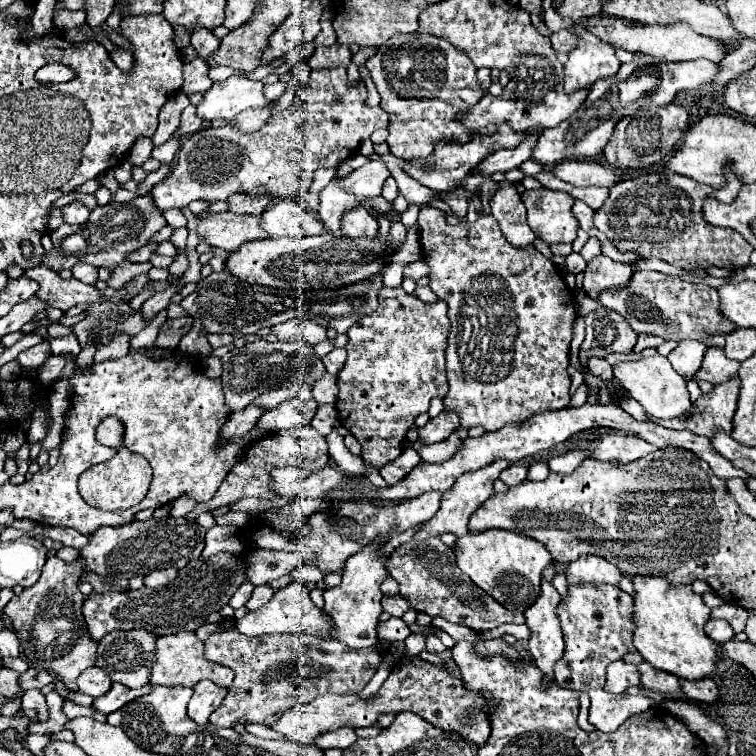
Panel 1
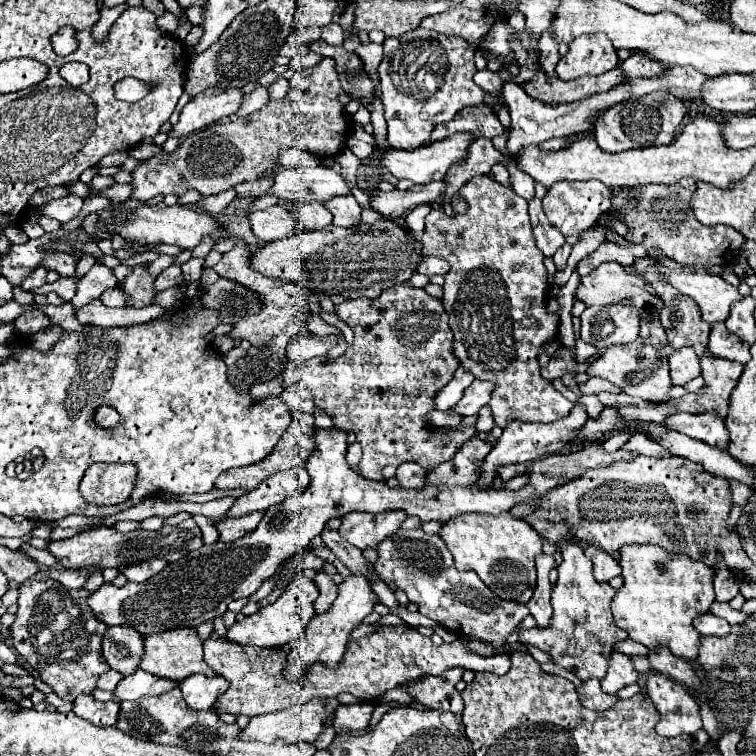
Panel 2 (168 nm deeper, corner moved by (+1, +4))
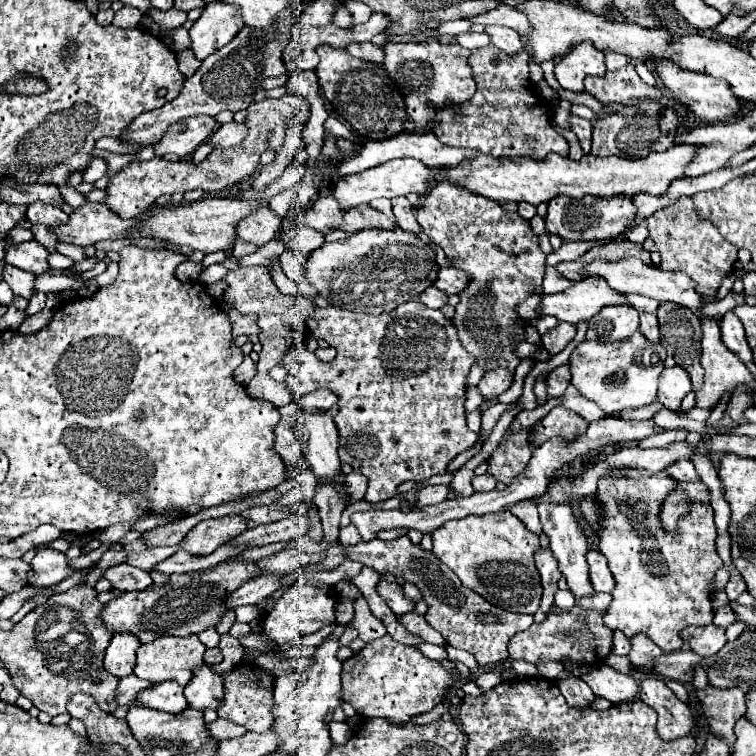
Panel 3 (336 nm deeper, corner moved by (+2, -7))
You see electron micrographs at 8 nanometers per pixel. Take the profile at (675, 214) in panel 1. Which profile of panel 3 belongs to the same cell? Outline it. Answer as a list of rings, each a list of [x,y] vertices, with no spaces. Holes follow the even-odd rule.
[[[683,195],[677,201],[673,201],[669,207],[663,207],[655,211],[649,217],[647,223],[649,235],[643,243],[647,251],[657,251],[661,255],[661,265],[665,271],[681,271],[687,273],[691,279],[695,279],[699,293],[703,295],[715,295],[721,279],[733,271],[733,265],[737,261],[737,249],[727,243],[717,227],[711,223],[703,223],[693,209],[691,197]]]

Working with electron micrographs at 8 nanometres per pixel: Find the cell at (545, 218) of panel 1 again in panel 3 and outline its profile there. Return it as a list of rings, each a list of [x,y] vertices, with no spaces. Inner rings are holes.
[[[555,197],[549,201],[547,209],[547,231],[551,235],[559,235],[563,241],[595,241],[595,239],[611,239],[627,229],[633,221],[635,207],[631,199],[601,199],[601,197]]]

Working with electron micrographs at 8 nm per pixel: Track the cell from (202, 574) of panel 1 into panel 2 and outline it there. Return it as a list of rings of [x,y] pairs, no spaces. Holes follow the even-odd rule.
[[[336,426],[328,430],[316,428],[314,432],[314,450],[308,458],[310,486],[294,498],[288,498],[266,510],[258,528],[244,538],[234,542],[216,542],[214,546],[202,546],[198,550],[188,552],[178,562],[168,564],[160,574],[148,578],[146,582],[126,582],[122,588],[112,584],[102,584],[90,598],[88,606],[94,610],[96,618],[106,626],[130,626],[142,636],[158,634],[170,628],[180,626],[198,626],[206,620],[214,620],[216,616],[224,616],[228,604],[238,598],[252,596],[264,580],[272,578],[280,564],[288,560],[294,552],[302,550],[310,544],[314,536],[318,536],[326,522],[338,516],[346,516],[350,512],[386,512],[386,510],[404,510],[412,516],[418,516],[422,522],[438,520],[446,522],[452,516],[466,512],[484,512],[484,514],[502,514],[514,508],[520,502],[534,504],[542,496],[548,494],[550,488],[566,484],[570,480],[580,478],[588,468],[608,466],[618,460],[634,460],[638,452],[618,450],[606,452],[602,446],[592,444],[580,452],[572,454],[554,454],[540,458],[532,464],[528,474],[530,482],[520,490],[478,490],[476,486],[468,488],[432,488],[426,486],[422,490],[404,490],[390,488],[386,482],[374,482],[358,472],[354,472],[346,462],[346,432]]]

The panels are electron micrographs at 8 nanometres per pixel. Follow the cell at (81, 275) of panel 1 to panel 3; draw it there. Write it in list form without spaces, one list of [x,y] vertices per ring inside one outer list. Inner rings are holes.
[[[5,241],[5,259],[13,267],[19,267],[23,271],[29,271],[33,275],[43,275],[51,271],[51,265],[47,263],[49,251],[39,241],[25,241],[25,243],[13,243]]]

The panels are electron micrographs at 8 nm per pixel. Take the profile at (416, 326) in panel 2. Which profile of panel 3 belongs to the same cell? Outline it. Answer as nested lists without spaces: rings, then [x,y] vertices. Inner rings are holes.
[[[421,301],[401,303],[395,311],[381,313],[381,315],[363,315],[363,313],[353,313],[353,311],[347,311],[347,309],[339,309],[339,307],[327,307],[327,309],[315,309],[309,315],[309,319],[307,319],[307,327],[309,327],[309,331],[311,331],[313,337],[325,339],[331,347],[335,347],[337,349],[337,357],[333,361],[329,361],[329,363],[323,363],[313,353],[307,353],[307,349],[289,349],[289,353],[283,357],[283,365],[289,369],[287,379],[285,379],[285,385],[289,387],[289,391],[293,395],[303,395],[303,391],[329,389],[329,391],[333,391],[339,397],[339,401],[337,401],[339,413],[335,415],[335,425],[337,425],[339,435],[341,435],[339,457],[341,457],[343,463],[351,465],[355,471],[361,471],[367,477],[369,487],[367,487],[365,499],[369,503],[379,503],[379,501],[385,501],[389,497],[395,497],[397,495],[397,485],[403,483],[403,481],[425,481],[425,479],[429,479],[433,475],[445,473],[447,467],[449,467],[449,463],[459,453],[467,451],[469,447],[473,447],[477,443],[479,435],[467,429],[467,425],[465,425],[465,409],[463,409],[467,373],[469,373],[471,365],[475,363],[475,359],[473,359],[473,355],[467,355],[467,351],[463,351],[463,345],[459,343],[459,337],[457,337],[455,327],[451,327],[451,321],[439,309],[429,309]]]

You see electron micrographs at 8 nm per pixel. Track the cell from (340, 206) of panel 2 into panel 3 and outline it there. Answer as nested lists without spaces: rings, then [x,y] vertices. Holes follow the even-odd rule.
[[[323,197],[313,203],[313,207],[301,211],[301,215],[295,219],[299,225],[319,229],[323,233],[335,231],[343,221],[345,211],[339,207],[339,203],[333,197]]]

